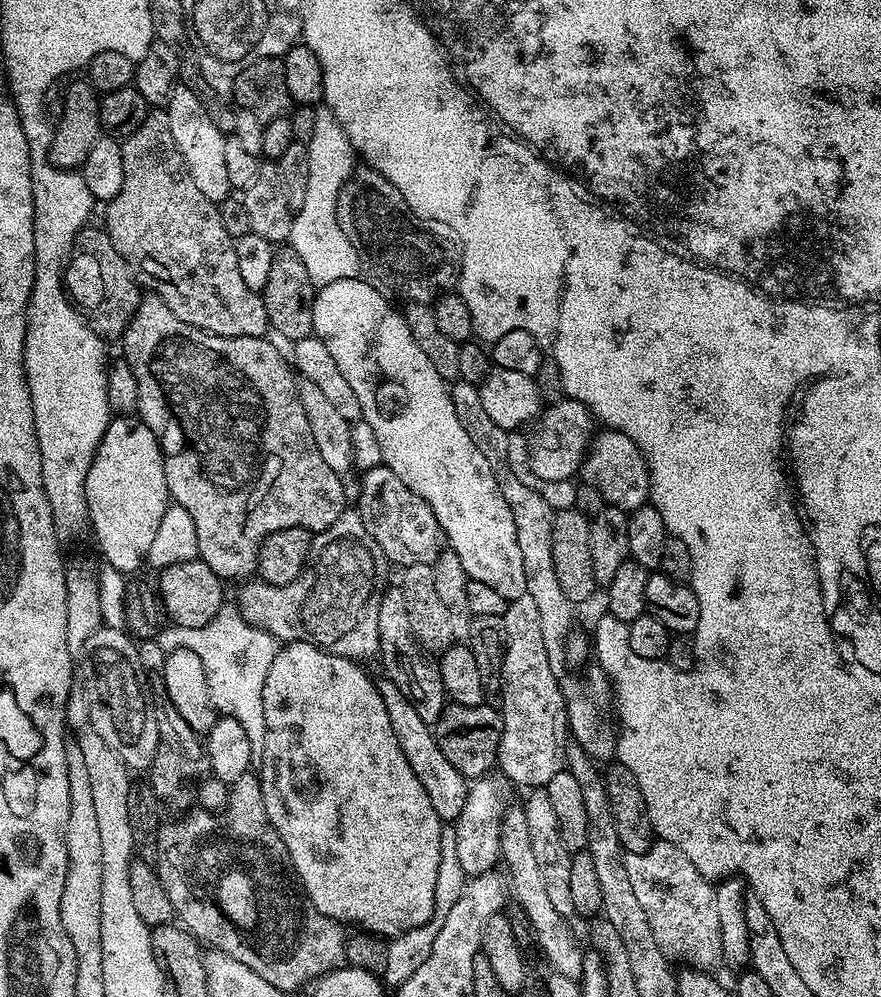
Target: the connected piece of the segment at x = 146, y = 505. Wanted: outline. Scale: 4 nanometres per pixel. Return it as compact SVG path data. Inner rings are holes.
M117 415L111 421L90 470L86 474L86 506L91 535L96 535L96 544L104 555L103 563L116 568L121 574L132 574L136 567L147 561L154 534L162 523L162 514L166 514L170 497L164 473L164 453L160 451L158 438L135 415Z

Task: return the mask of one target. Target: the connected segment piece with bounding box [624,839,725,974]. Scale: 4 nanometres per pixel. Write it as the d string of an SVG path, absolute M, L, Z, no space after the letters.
M661 839L642 854L627 853L624 861L634 895L642 910L646 910L650 930L654 930L654 938L658 938L658 946L664 955L669 958L681 956L685 965L699 968L701 972L715 973L715 968L725 961L713 881L706 879L678 846Z

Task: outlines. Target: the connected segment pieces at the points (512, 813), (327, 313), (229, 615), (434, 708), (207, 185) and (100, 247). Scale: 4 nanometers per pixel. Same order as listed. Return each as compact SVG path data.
M510 806L504 811L500 831L500 858L503 867L508 867L506 880L510 885L511 899L514 904L516 900L517 906L524 911L524 916L536 935L536 944L540 947L541 954L548 959L551 971L557 976L579 981L586 952L585 949L580 949L580 944L568 925L571 923L562 914L558 914L558 910L546 895L546 885L542 873L538 871L538 862L534 859L534 845L530 843L530 830L526 830L526 814L523 807Z
M342 278L342 282L330 282L319 289L314 302L314 322L312 330L330 350L330 358L338 362L342 378L350 382L359 415L374 430L378 446L382 450L383 467L394 470L418 498L425 500L438 518L438 526L444 531L447 547L458 554L462 570L466 570L469 580L477 580L491 586L508 601L525 595L522 550L518 546L518 534L514 526L514 514L502 498L500 484L496 480L490 462L474 446L470 434L458 422L454 414L454 402L449 385L434 370L434 362L426 358L422 346L414 342L410 326L399 311L392 309L393 301L375 284L364 278Z
M226 602L218 614L206 626L191 629L191 648L202 658L206 670L206 686L210 686L210 698L220 716L233 716L242 722L246 738L250 738L253 761L264 758L266 742L266 714L262 710L262 686L266 674L270 674L270 662L278 651L278 640L273 633L255 628L240 612L235 603Z
M388 586L380 598L378 606L378 638L380 650L378 660L384 663L383 675L406 694L406 698L414 706L418 718L429 726L440 723L440 716L446 707L446 695L440 677L440 666L435 659L424 660L425 653L416 641L414 630L410 626L410 613L406 611L406 598L402 598L402 590L398 586Z
M177 83L170 95L166 111L170 118L170 134L176 143L176 149L182 154L184 164L188 168L190 178L194 178L194 186L206 194L213 202L229 199L232 188L232 180L228 177L228 148L224 145L225 133L210 122L210 114L198 102L194 90L187 83Z
M86 226L76 236L72 254L64 269L64 286L72 303L83 313L89 326L105 341L111 342L115 336L116 339L123 337L134 318L140 305L142 288L122 254L114 250L107 231L100 226L92 227Z

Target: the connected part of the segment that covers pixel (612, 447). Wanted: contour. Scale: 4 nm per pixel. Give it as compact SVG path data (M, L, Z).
M600 430L595 433L592 447L580 463L578 476L583 483L594 486L594 490L602 494L605 505L630 514L635 508L649 503L652 487L648 463L644 461L642 450L638 450L636 443L621 432Z

